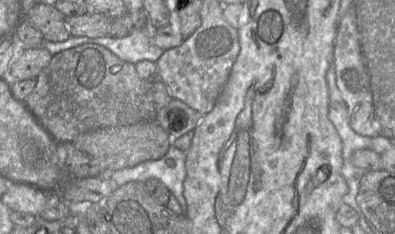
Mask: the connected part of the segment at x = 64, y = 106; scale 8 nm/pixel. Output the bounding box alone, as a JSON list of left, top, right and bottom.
[26,43,157,143]

